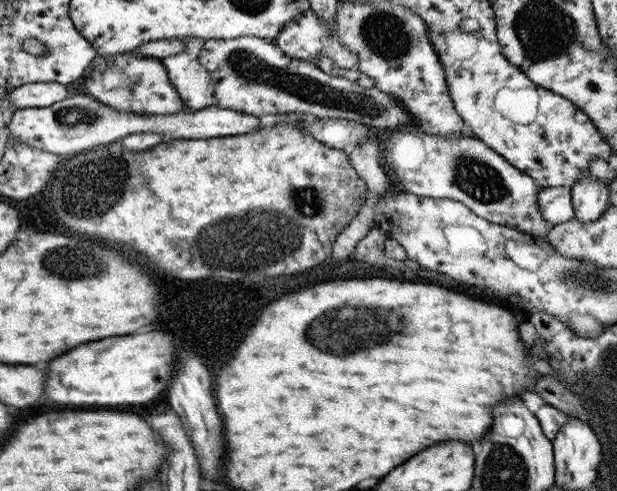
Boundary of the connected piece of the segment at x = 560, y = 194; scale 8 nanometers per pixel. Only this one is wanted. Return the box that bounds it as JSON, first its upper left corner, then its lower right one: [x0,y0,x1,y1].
[537,187,575,226]

